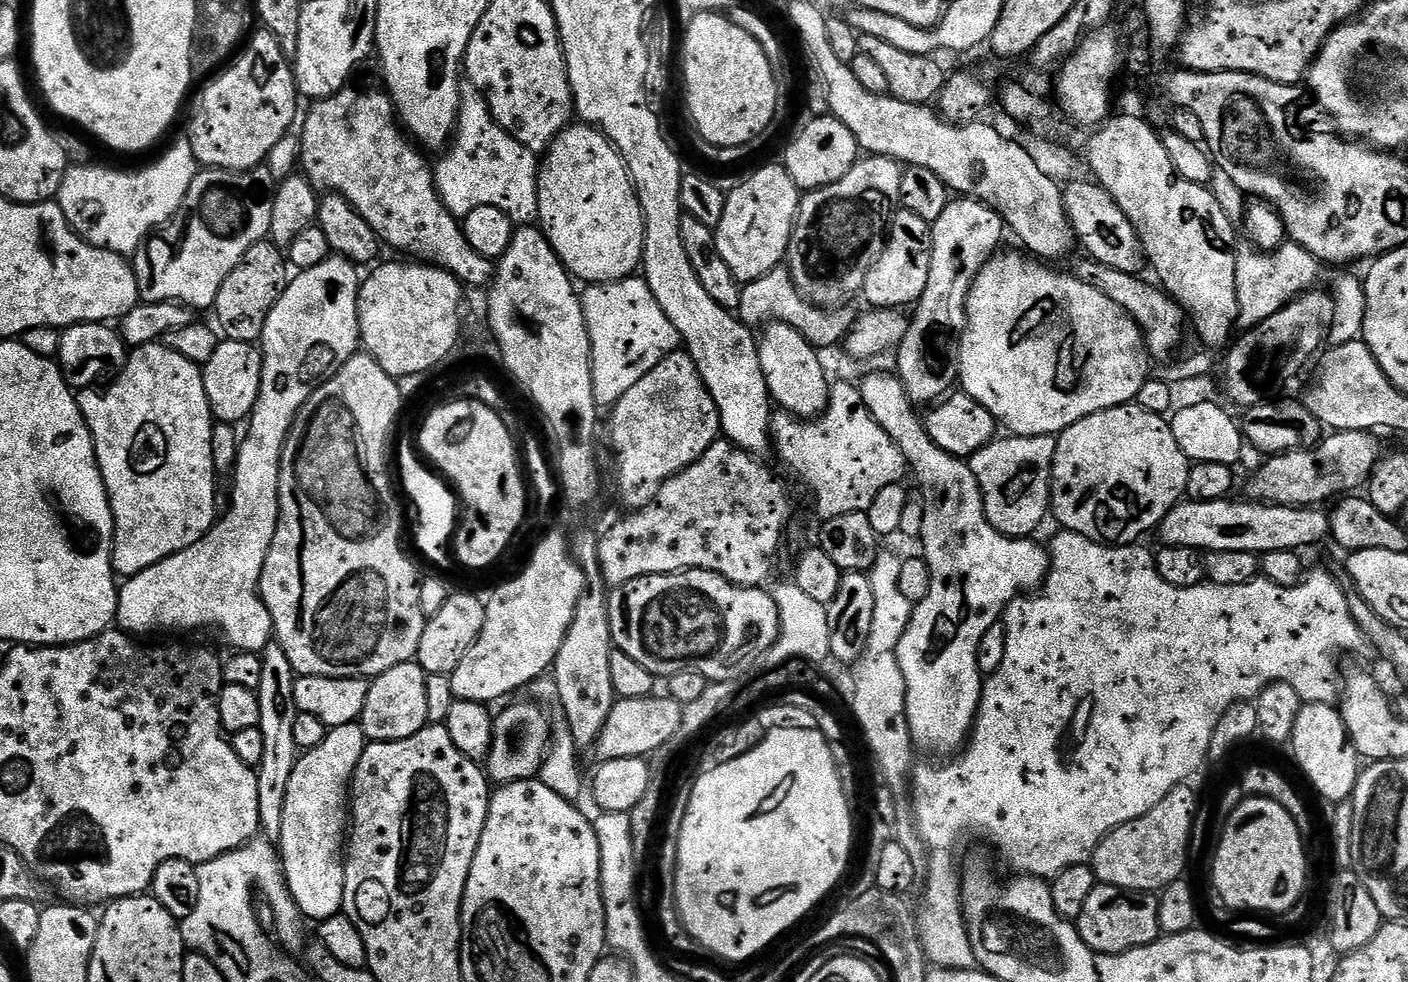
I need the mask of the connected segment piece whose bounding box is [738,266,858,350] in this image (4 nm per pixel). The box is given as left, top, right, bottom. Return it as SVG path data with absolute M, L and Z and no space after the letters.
M781 266L762 274L762 278L747 281L740 289L738 319L749 326L763 326L773 322L794 326L804 337L816 345L817 349L832 348L841 343L851 330L858 315L855 307L817 308L797 290L788 273L787 267Z

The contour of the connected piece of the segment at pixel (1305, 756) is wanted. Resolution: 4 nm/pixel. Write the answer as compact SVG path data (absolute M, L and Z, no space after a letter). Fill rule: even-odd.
M1304 704L1298 714L1298 722L1294 722L1294 734L1290 741L1292 756L1298 767L1304 771L1312 788L1332 806L1351 801L1352 791L1362 771L1362 757L1356 753L1356 747L1348 739L1348 731L1341 719L1339 711L1331 704Z

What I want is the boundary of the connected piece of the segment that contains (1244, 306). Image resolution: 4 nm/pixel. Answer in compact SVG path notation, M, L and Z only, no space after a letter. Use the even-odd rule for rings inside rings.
M1285 242L1278 248L1261 250L1255 246L1241 247L1236 252L1236 301L1238 302L1238 318L1236 328L1247 330L1256 328L1270 314L1278 314L1291 300L1296 300L1301 294L1317 287L1316 279L1320 276L1321 261L1317 260L1314 254L1307 252L1301 244Z

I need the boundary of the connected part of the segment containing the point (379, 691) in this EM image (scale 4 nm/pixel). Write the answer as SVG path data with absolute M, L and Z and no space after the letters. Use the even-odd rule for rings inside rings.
M415 662L399 664L369 683L366 706L359 718L359 725L369 741L405 740L428 724L426 714L426 675L422 665Z

